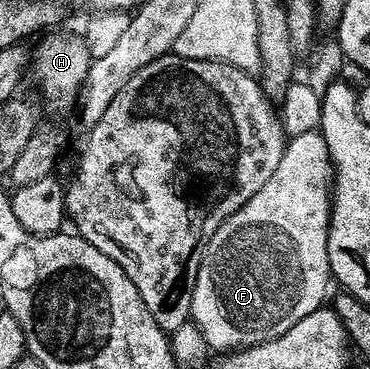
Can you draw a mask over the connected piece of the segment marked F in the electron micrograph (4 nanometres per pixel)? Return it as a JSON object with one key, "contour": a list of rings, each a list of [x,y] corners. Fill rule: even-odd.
{"contour":[[[315,129],[291,137],[284,156],[280,156],[280,164],[276,164],[276,172],[268,176],[264,188],[222,221],[202,253],[190,317],[200,328],[211,351],[238,350],[242,346],[272,340],[280,336],[280,332],[288,332],[288,328],[292,328],[296,320],[308,316],[308,312],[323,309],[326,289],[332,286],[328,260],[331,205],[332,163],[324,136]]]}

